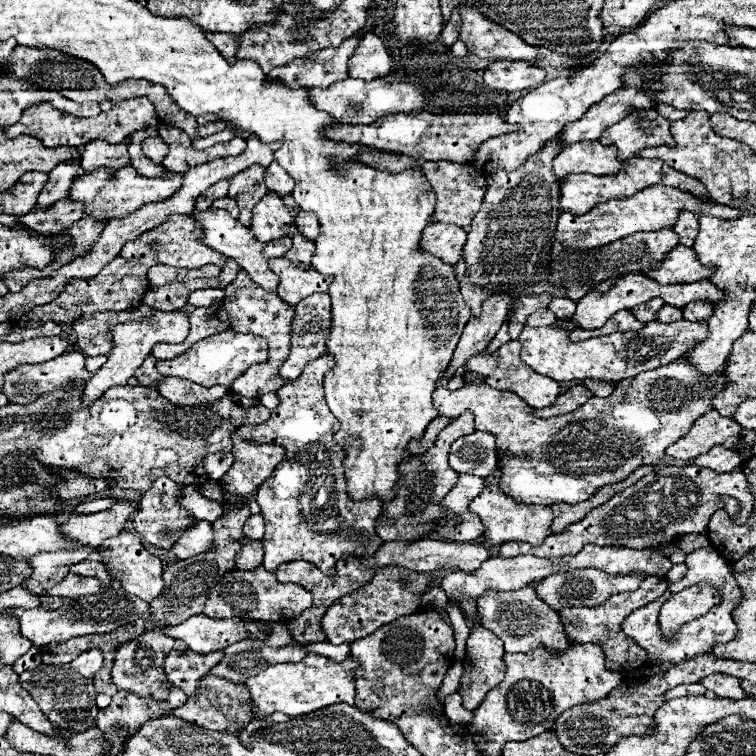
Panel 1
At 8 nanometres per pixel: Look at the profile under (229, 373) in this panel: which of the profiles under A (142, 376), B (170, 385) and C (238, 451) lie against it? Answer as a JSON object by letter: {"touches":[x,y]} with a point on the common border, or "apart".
{"A":{"touches":[157,369]},"B":{"touches":[197,383]},"C":"apart"}

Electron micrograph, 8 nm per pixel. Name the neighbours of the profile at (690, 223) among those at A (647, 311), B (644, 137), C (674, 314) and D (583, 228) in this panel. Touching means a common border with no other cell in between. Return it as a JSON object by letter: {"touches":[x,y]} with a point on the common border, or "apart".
{"A":"apart","B":"apart","C":"apart","D":{"touches":[681,212]}}

